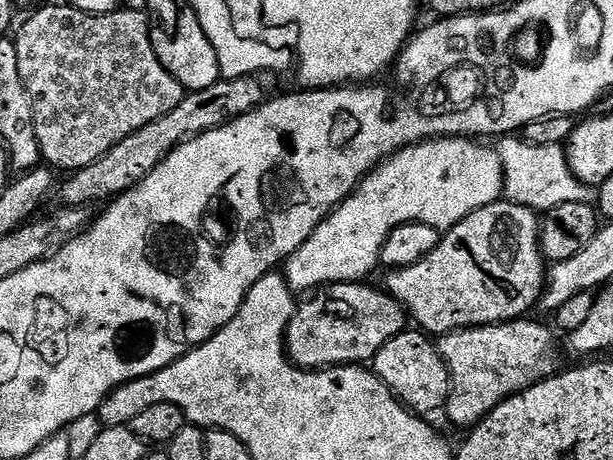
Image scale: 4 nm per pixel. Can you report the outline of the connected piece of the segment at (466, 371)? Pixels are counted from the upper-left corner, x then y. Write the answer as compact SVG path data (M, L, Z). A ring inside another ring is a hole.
M522 316L512 322L496 322L494 326L472 326L466 330L452 330L449 334L440 335L441 359L449 369L449 398L445 401L443 414L455 425L465 426L464 428L476 426L506 398L512 398L534 382L541 382L558 373L559 342L553 339L554 331L549 331L541 322L528 322L529 320Z

